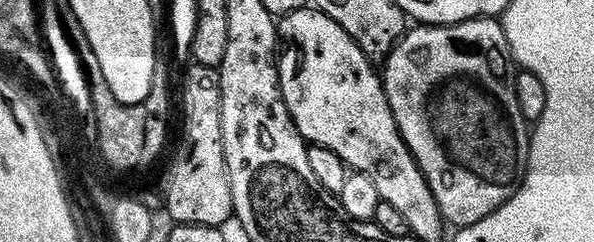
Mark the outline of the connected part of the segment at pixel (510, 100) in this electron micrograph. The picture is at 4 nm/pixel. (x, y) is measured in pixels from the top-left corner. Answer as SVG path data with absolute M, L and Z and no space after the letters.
M473 17L470 21L458 21L454 25L415 24L413 27L407 28L406 34L394 44L385 61L381 62L382 86L386 92L388 107L396 119L396 127L408 147L408 151L416 159L418 170L424 175L424 179L436 199L443 222L447 226L471 225L484 219L484 215L492 215L492 211L496 211L496 207L500 207L522 185L522 176L526 174L526 160L530 158L531 130L528 128L526 117L520 111L520 103L516 103L515 74L510 73L510 69L512 70L512 58L508 39L502 30L501 20L494 17Z

